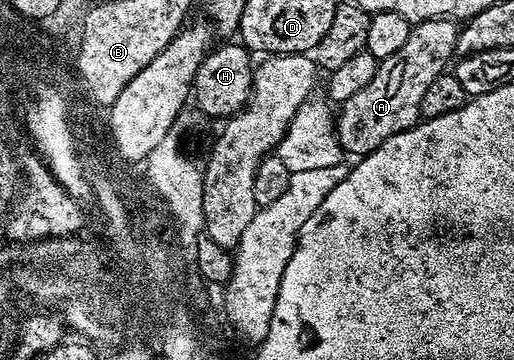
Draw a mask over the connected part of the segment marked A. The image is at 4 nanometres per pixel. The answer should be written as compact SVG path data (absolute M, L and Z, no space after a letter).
M447 17L417 21L413 25L409 37L406 38L405 45L397 53L390 54L390 57L379 61L372 78L352 93L341 108L338 108L335 117L336 134L339 144L347 155L354 154L355 157L363 158L377 149L386 138L402 133L419 123L423 95L426 94L427 87L434 82L435 78L445 73L448 62L450 64L455 57L458 32L457 23Z

